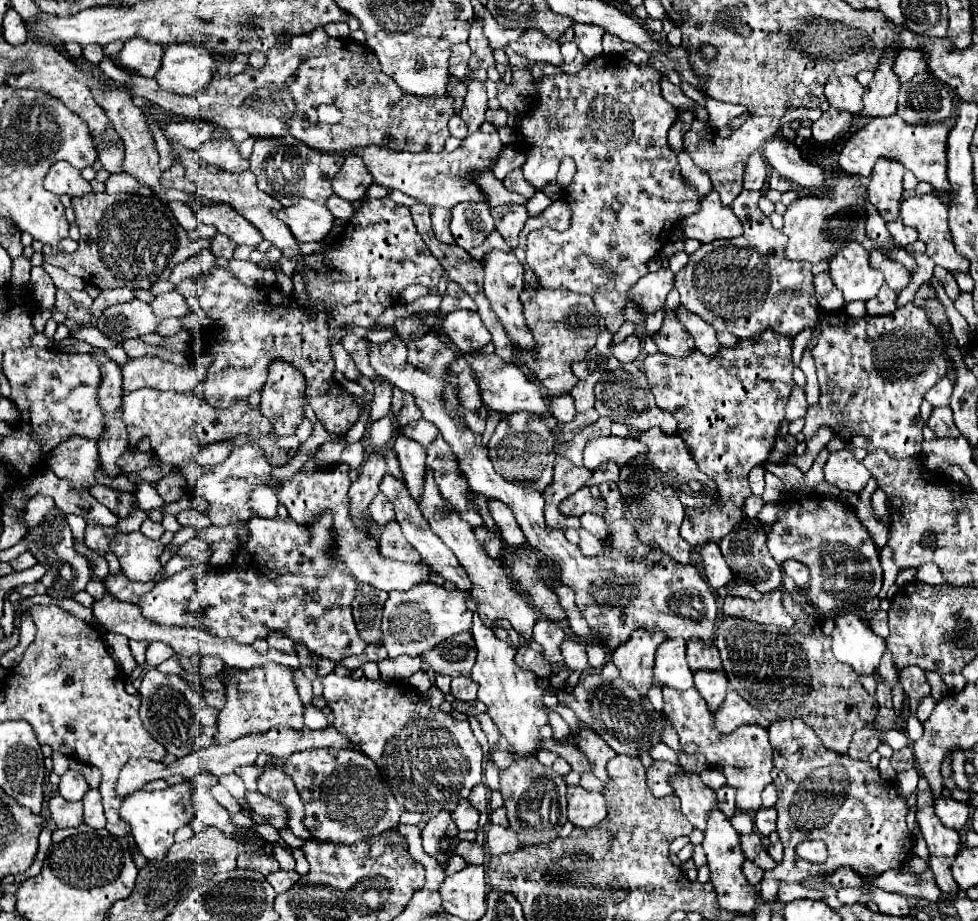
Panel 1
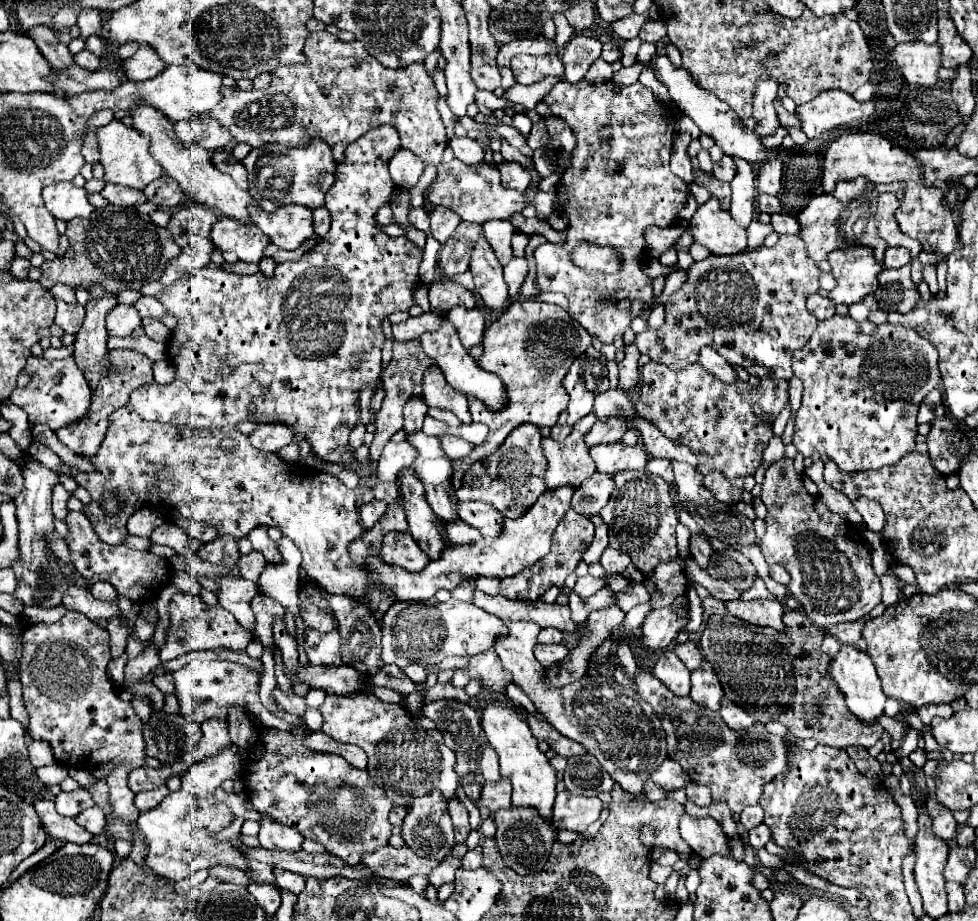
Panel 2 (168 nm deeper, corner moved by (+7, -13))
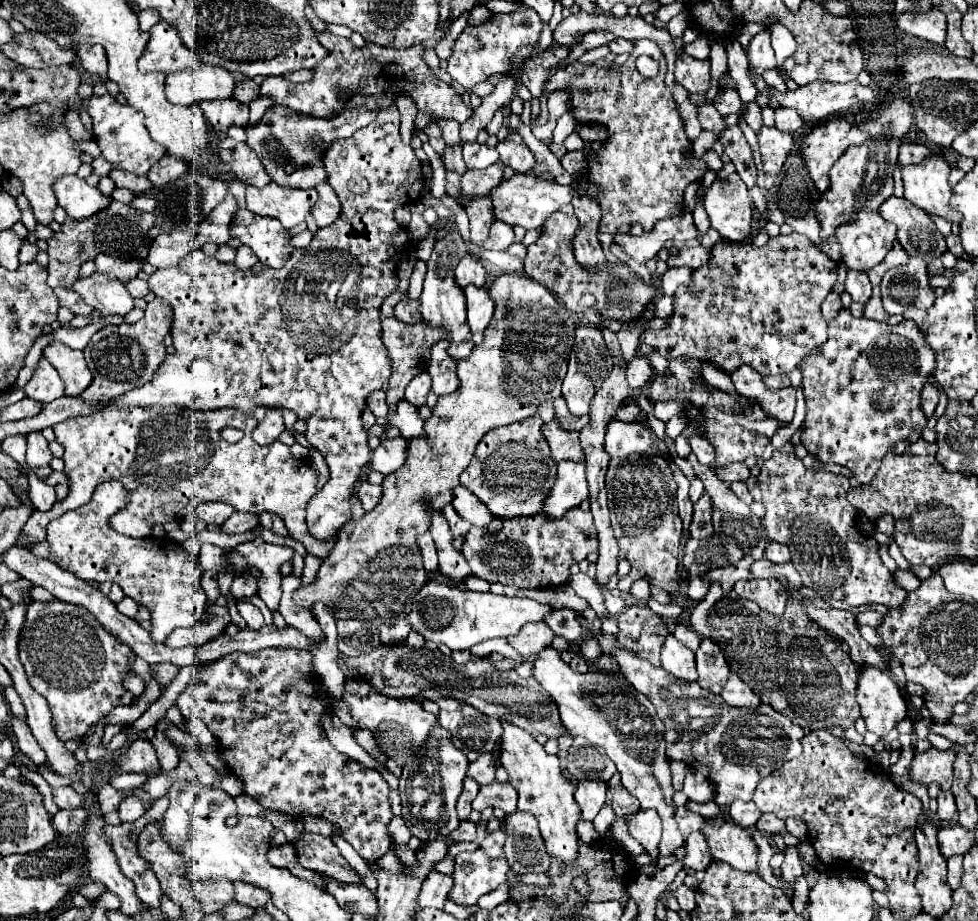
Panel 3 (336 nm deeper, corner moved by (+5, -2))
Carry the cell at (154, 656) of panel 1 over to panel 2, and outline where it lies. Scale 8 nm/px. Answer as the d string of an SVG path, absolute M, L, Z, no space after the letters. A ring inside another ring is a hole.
M160 674L160 676L154 676L152 684L156 688L160 688L162 692L172 692L174 690L174 682L172 682L172 674Z

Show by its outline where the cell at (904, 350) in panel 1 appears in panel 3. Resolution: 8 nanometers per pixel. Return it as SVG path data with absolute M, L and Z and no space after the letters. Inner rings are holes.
M844 309L832 321L832 337L812 349L800 369L806 397L802 443L818 461L844 465L866 485L886 453L904 453L922 437L926 417L922 417L918 393L930 381L934 353L926 349L914 321L882 325L866 317L856 319Z

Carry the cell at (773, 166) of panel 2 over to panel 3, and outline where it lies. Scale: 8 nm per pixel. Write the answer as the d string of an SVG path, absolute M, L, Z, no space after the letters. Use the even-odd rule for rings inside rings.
M760 127L756 135L758 135L760 157L762 157L762 167L766 175L766 187L770 189L778 179L788 153L792 151L792 135L776 127Z

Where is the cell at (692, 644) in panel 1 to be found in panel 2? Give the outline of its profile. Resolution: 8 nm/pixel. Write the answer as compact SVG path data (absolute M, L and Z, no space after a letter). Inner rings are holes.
M688 642L688 644L680 644L680 648L674 650L676 656L686 664L686 668L690 672L694 672L702 662L704 662L704 656L700 652L700 648L694 644L694 642Z

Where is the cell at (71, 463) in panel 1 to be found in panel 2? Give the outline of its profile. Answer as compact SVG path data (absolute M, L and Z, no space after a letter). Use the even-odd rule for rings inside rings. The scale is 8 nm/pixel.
M110 350L110 354L108 354L108 376L104 378L104 384L100 384L100 392L96 392L96 396L92 396L88 416L84 420L80 420L80 424L60 428L60 432L56 432L58 440L62 444L66 444L74 454L92 458L98 452L98 448L100 448L100 444L102 444L102 440L106 436L110 416L118 408L128 404L128 398L136 388L154 382L152 364L154 362L150 358L146 358L144 354L140 354L140 352L134 352L134 350Z

